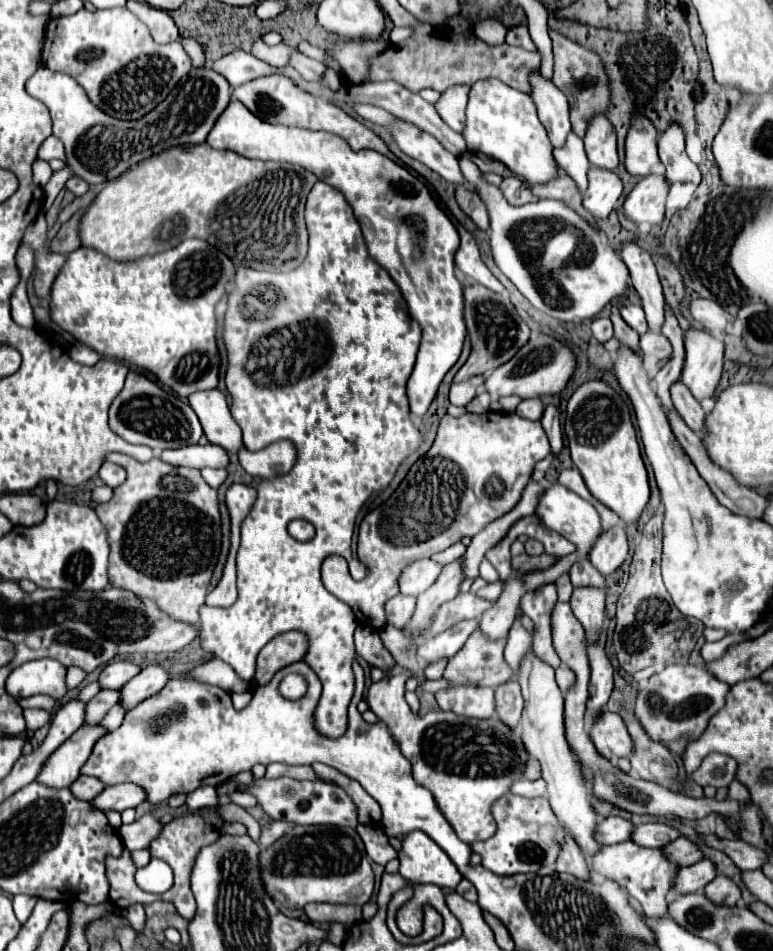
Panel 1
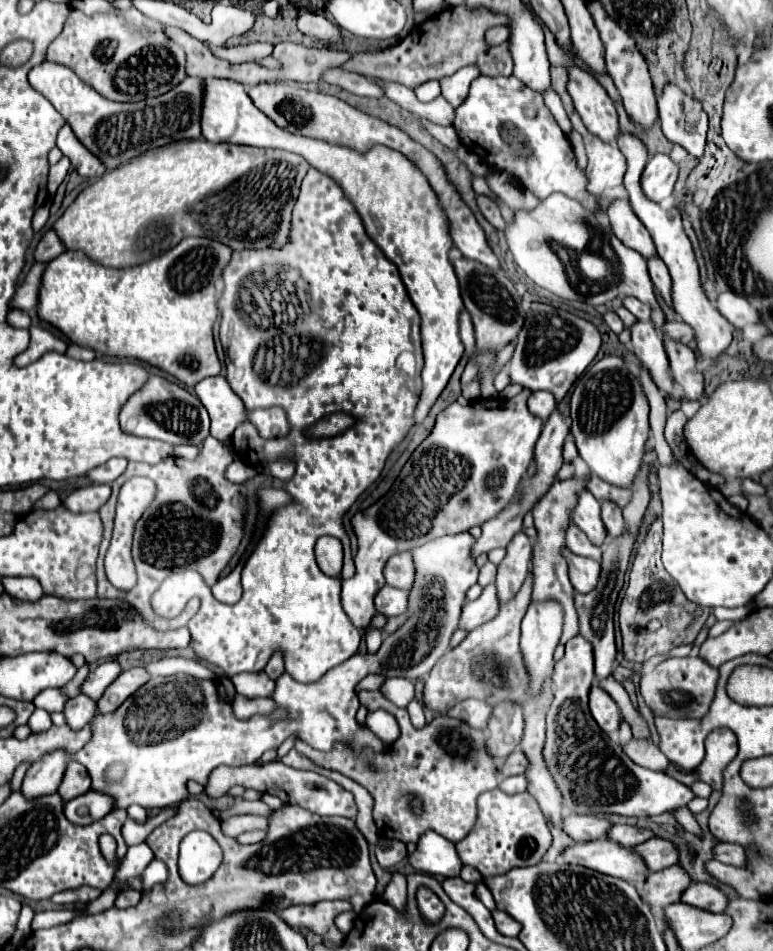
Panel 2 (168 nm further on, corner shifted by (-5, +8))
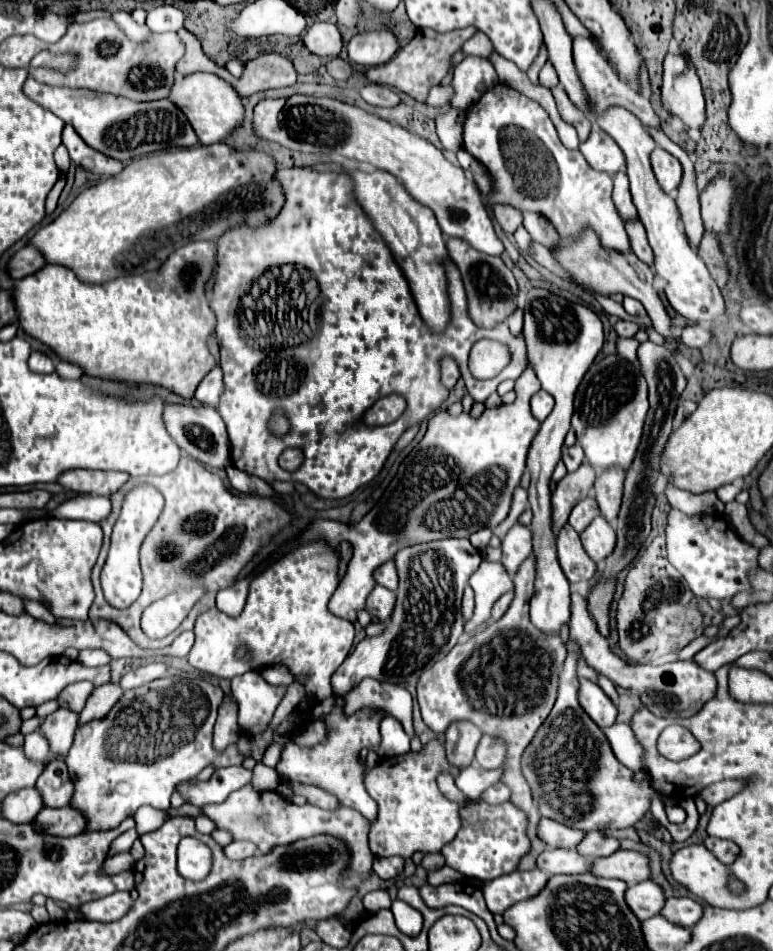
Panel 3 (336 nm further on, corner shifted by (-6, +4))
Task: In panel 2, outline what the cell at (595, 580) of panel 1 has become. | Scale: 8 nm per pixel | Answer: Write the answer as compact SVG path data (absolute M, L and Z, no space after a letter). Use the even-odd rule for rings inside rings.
M570 524L568 534L566 534L566 546L568 546L574 554L578 554L578 556L592 558L592 560L596 560L596 562L602 560L602 548L590 544L588 538L586 538L576 526L572 526L572 524Z

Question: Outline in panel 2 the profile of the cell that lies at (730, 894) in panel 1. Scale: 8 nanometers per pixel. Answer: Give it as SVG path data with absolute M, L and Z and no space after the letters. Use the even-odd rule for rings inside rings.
M696 882L692 884L680 898L686 904L710 910L710 912L724 912L728 904L728 896L710 882Z

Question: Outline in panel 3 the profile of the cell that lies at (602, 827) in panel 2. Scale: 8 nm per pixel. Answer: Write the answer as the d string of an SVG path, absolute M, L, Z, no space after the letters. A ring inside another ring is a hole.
M541 818L537 826L537 836L549 846L549 848L575 848L585 832L567 828L559 822L553 822L549 818Z

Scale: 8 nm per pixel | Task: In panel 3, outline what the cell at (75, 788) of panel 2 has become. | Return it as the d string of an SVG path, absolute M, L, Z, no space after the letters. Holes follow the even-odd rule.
M51 760L37 780L37 790L47 808L63 808L73 796L73 782L63 760Z

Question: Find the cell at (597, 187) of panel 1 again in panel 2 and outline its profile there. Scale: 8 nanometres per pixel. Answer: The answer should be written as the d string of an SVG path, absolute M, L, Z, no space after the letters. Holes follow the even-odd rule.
M594 138L590 144L586 144L586 154L588 154L586 190L592 196L602 198L608 190L622 184L626 172L626 158L616 144L606 144Z

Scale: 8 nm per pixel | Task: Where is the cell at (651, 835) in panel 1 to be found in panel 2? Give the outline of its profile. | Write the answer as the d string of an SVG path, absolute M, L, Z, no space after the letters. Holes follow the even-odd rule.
M616 824L616 826L612 826L612 830L610 830L608 836L614 842L622 844L622 846L638 846L638 844L654 838L656 834L652 830L646 830L646 828L628 826L628 824Z

